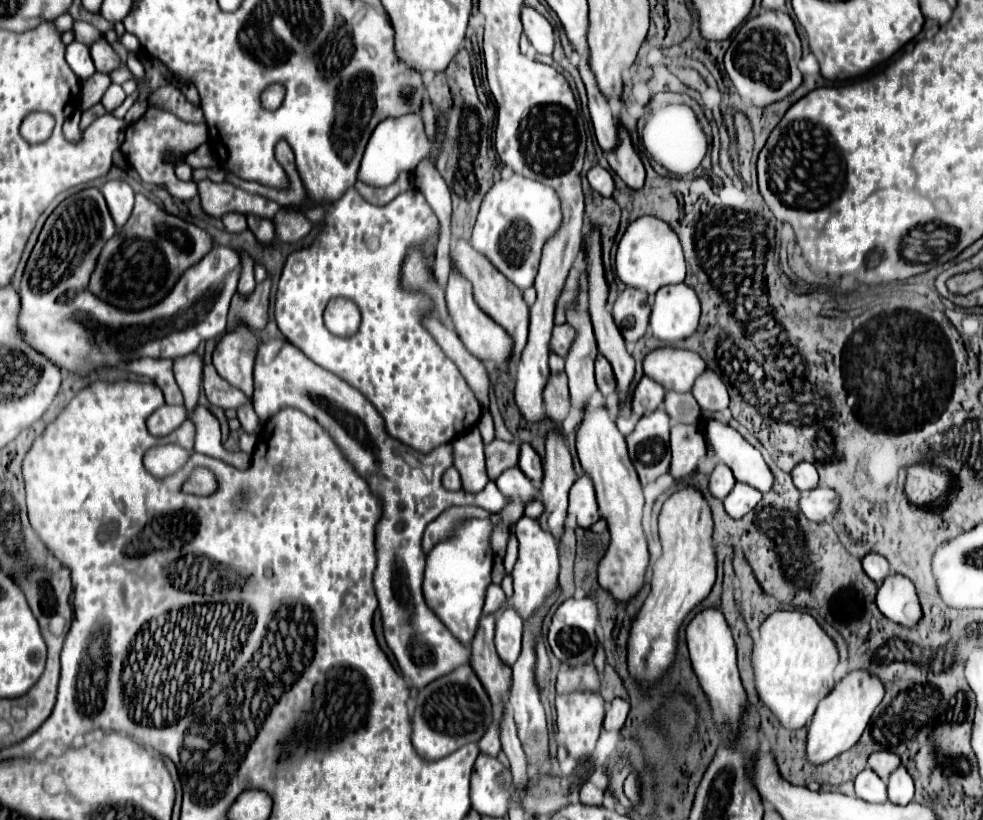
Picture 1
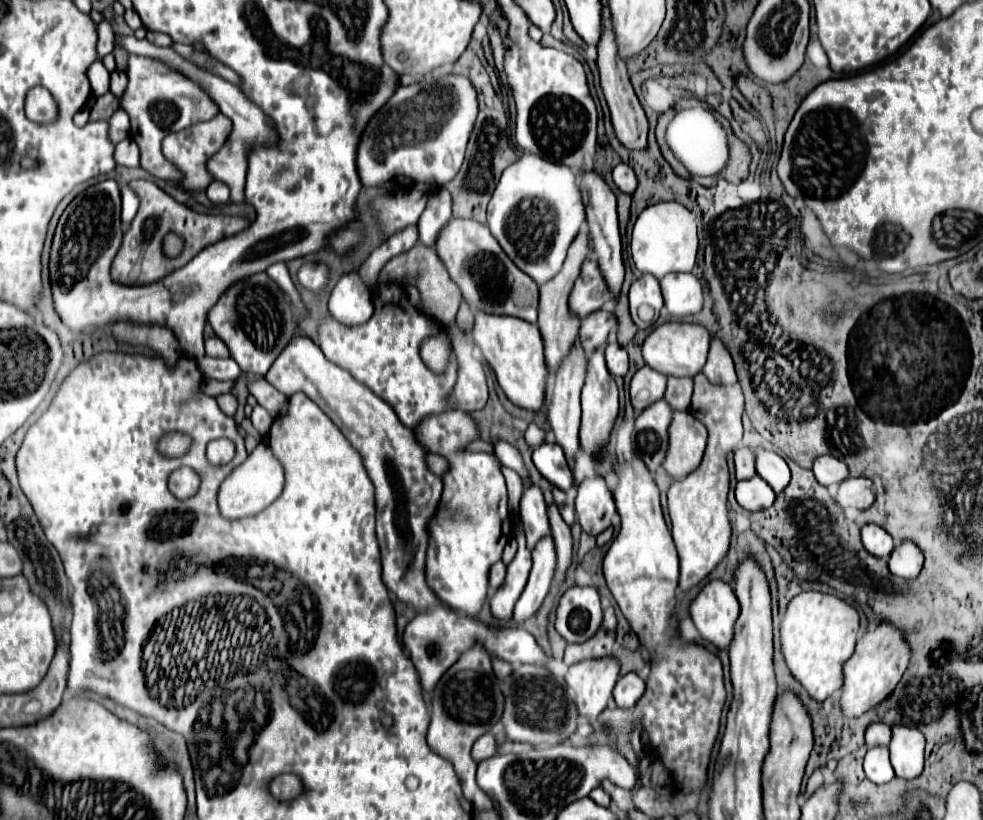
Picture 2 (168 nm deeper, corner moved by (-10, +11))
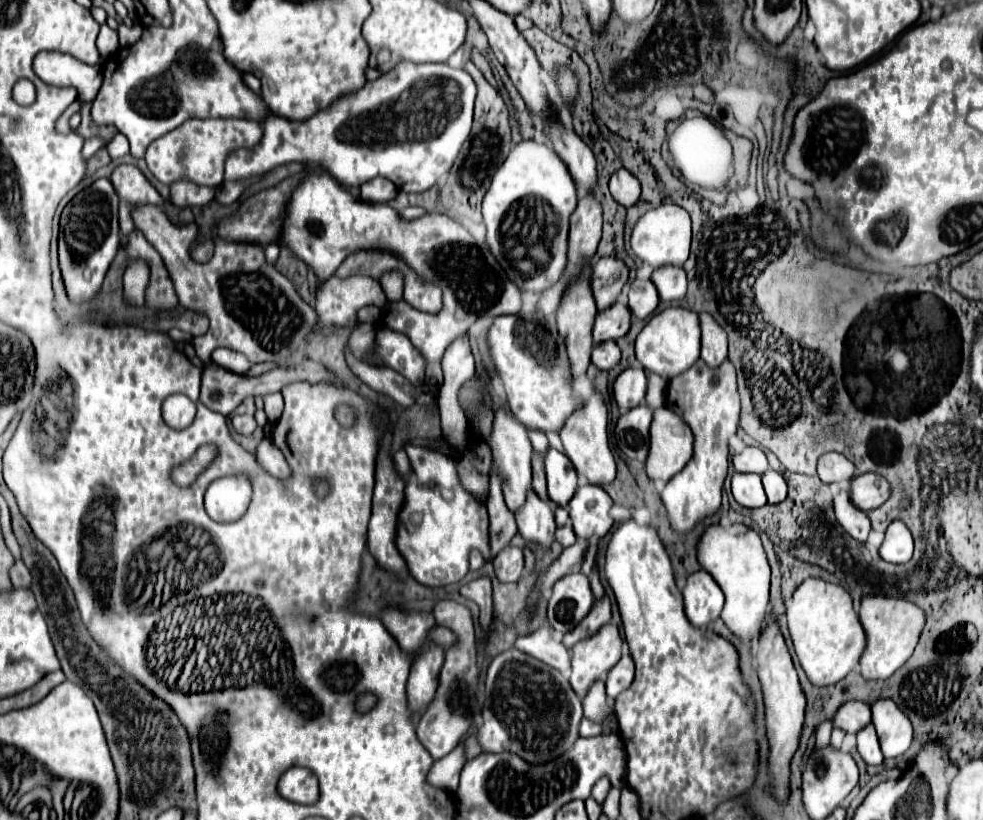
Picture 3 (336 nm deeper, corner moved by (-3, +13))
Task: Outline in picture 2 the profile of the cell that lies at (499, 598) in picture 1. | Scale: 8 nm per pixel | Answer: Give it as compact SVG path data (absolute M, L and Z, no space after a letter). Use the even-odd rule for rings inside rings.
M498 561L490 571L490 589L496 591L502 585L504 577L506 577L506 565L502 561Z

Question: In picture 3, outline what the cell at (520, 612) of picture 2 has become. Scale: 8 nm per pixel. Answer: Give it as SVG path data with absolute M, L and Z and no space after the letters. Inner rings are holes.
M533 489L527 491L527 503L525 507L519 507L519 511L515 511L515 519L519 533L525 539L539 543L545 549L551 547L557 527L549 501L541 501Z

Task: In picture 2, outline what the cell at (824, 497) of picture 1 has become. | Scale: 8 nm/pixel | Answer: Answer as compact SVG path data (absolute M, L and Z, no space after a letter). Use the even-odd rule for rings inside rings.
M848 477L840 483L836 495L836 505L840 507L856 507L856 509L868 509L874 503L874 491L872 481L864 477Z

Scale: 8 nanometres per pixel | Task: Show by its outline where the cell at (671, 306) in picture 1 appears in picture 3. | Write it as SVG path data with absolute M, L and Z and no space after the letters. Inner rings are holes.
M659 267L653 271L651 281L655 283L661 301L675 301L687 293L687 277L683 267Z

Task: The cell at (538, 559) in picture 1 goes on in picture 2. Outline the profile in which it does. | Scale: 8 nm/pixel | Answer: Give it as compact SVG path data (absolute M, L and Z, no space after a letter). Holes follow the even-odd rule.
M532 485L520 499L520 519L526 531L526 545L532 551L534 545L542 537L550 537L550 521L548 521L548 505L542 497L540 487Z

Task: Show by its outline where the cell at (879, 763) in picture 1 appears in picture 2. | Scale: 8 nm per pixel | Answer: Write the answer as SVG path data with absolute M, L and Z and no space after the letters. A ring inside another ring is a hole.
M872 723L866 729L866 747L888 747L892 731L884 723Z

